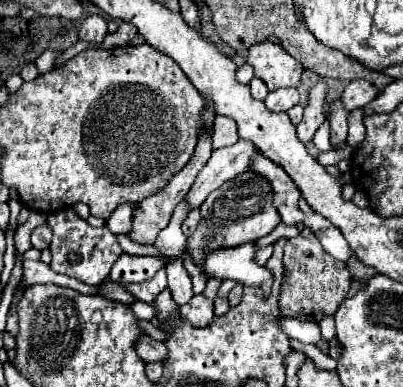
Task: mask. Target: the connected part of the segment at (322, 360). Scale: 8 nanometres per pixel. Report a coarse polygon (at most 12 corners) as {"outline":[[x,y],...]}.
{"outline":[[295,339],[290,346],[305,351],[317,369],[335,371],[337,361],[319,347]]}

